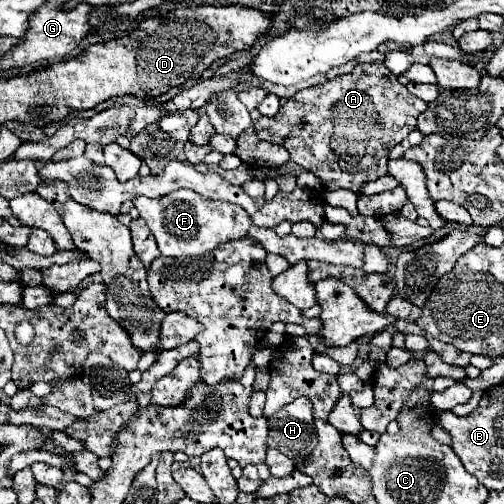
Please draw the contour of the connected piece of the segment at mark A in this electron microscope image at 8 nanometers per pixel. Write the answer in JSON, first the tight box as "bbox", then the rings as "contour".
{"bbox":[255,64,427,192],"contour":[[[359,64],[351,74],[337,76],[325,84],[305,88],[293,98],[285,100],[277,116],[261,116],[255,124],[255,132],[261,140],[285,146],[291,160],[313,172],[323,180],[325,190],[347,188],[357,192],[361,184],[377,180],[387,174],[387,156],[415,128],[417,116],[425,112],[427,104],[421,98],[409,94],[407,86],[397,82],[397,76],[385,68],[385,64]]]}

